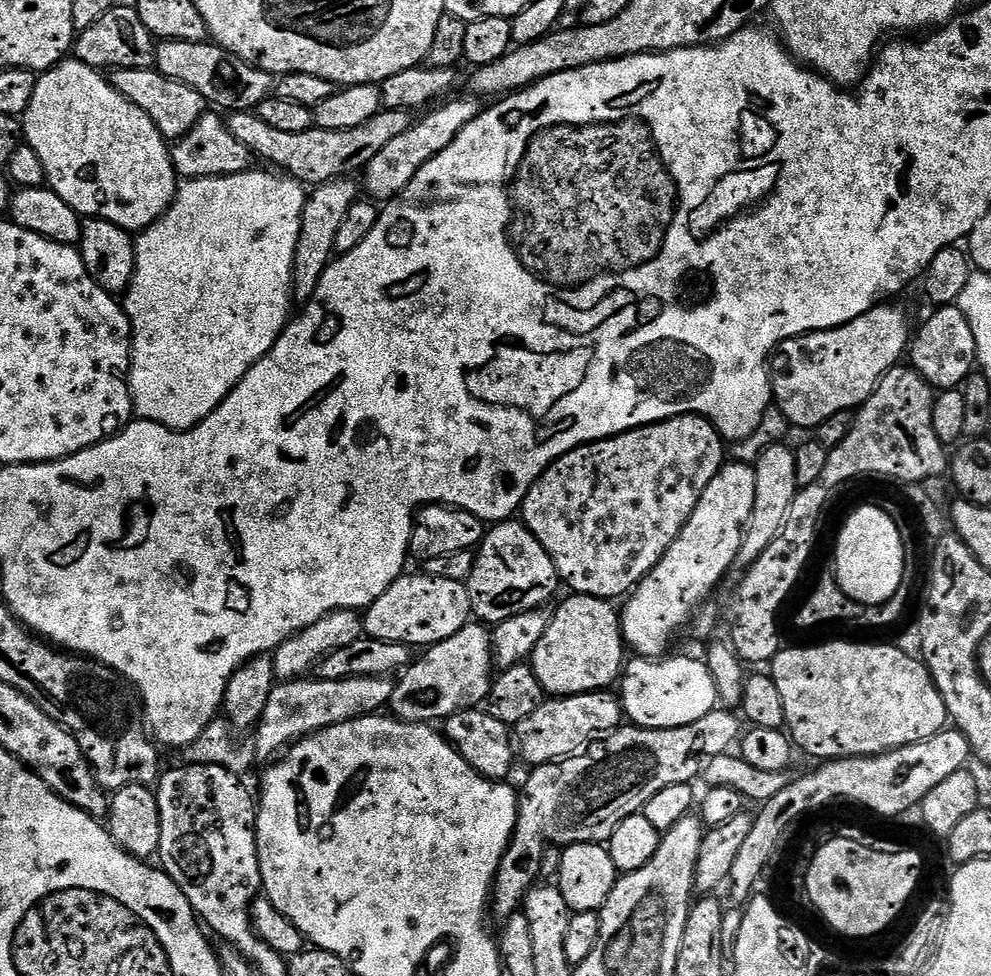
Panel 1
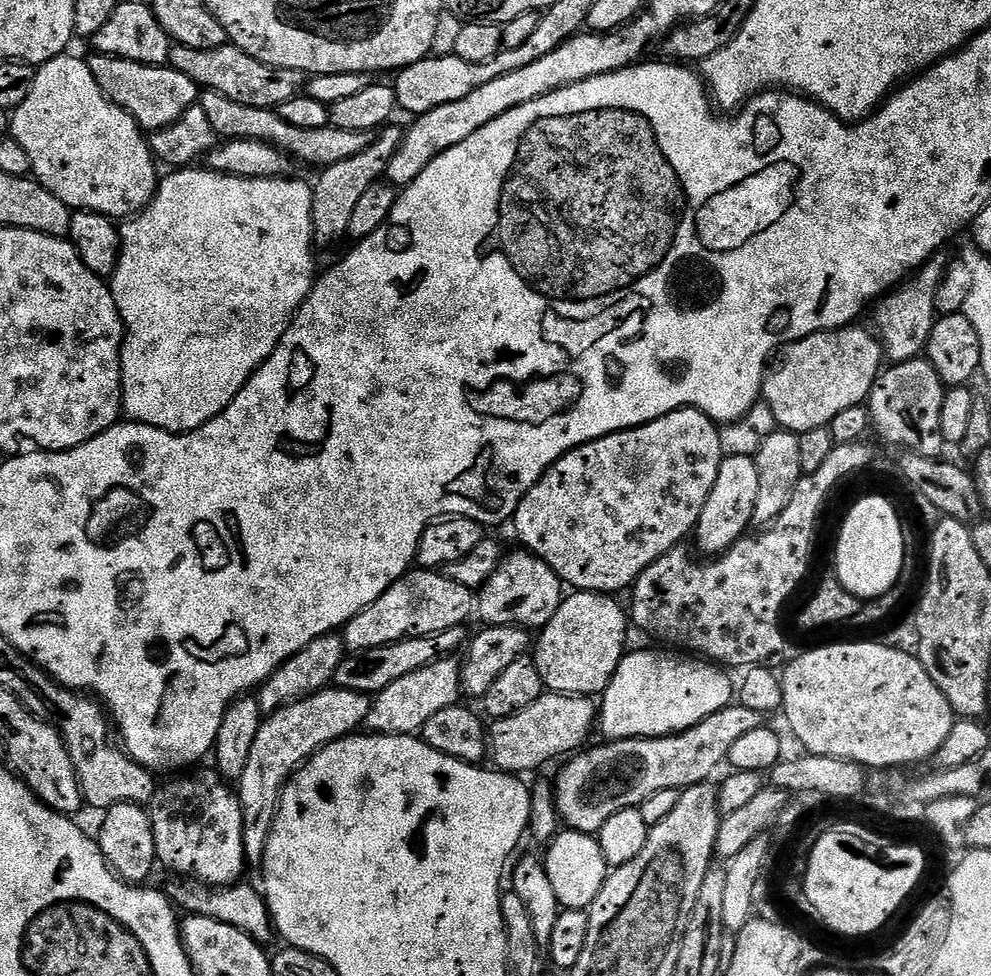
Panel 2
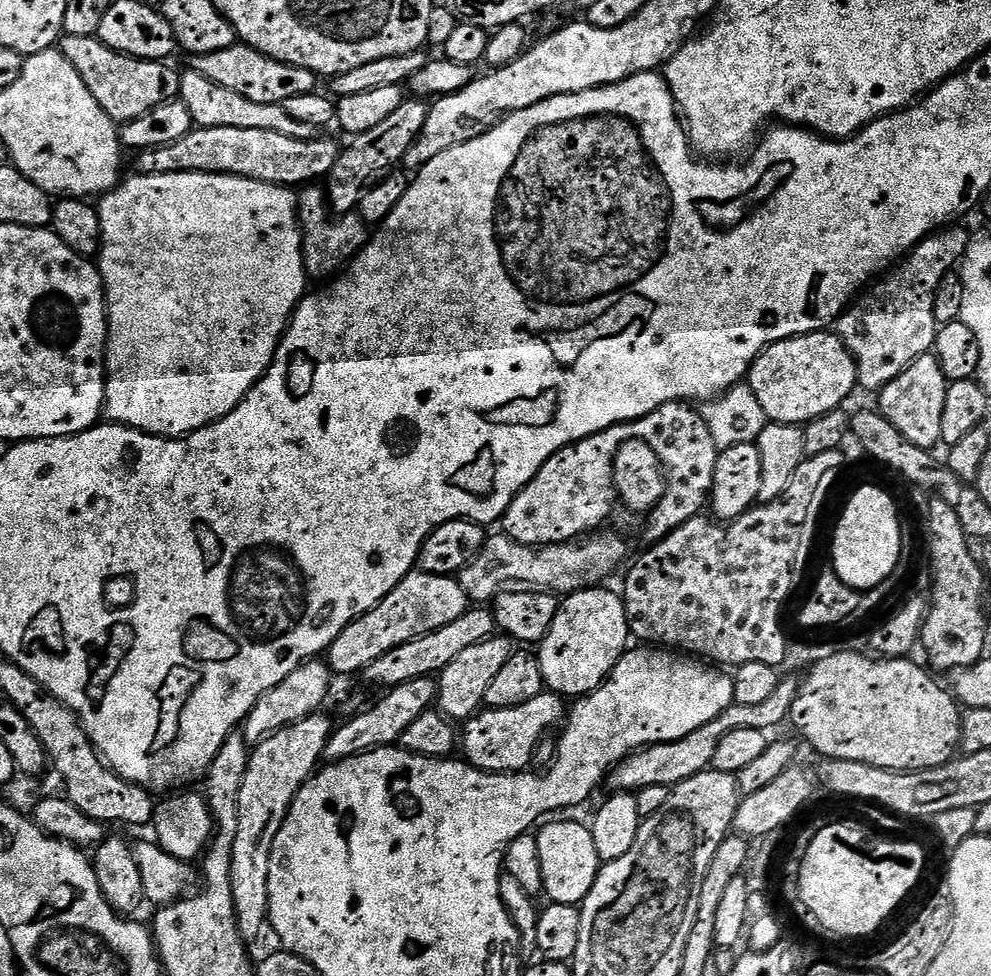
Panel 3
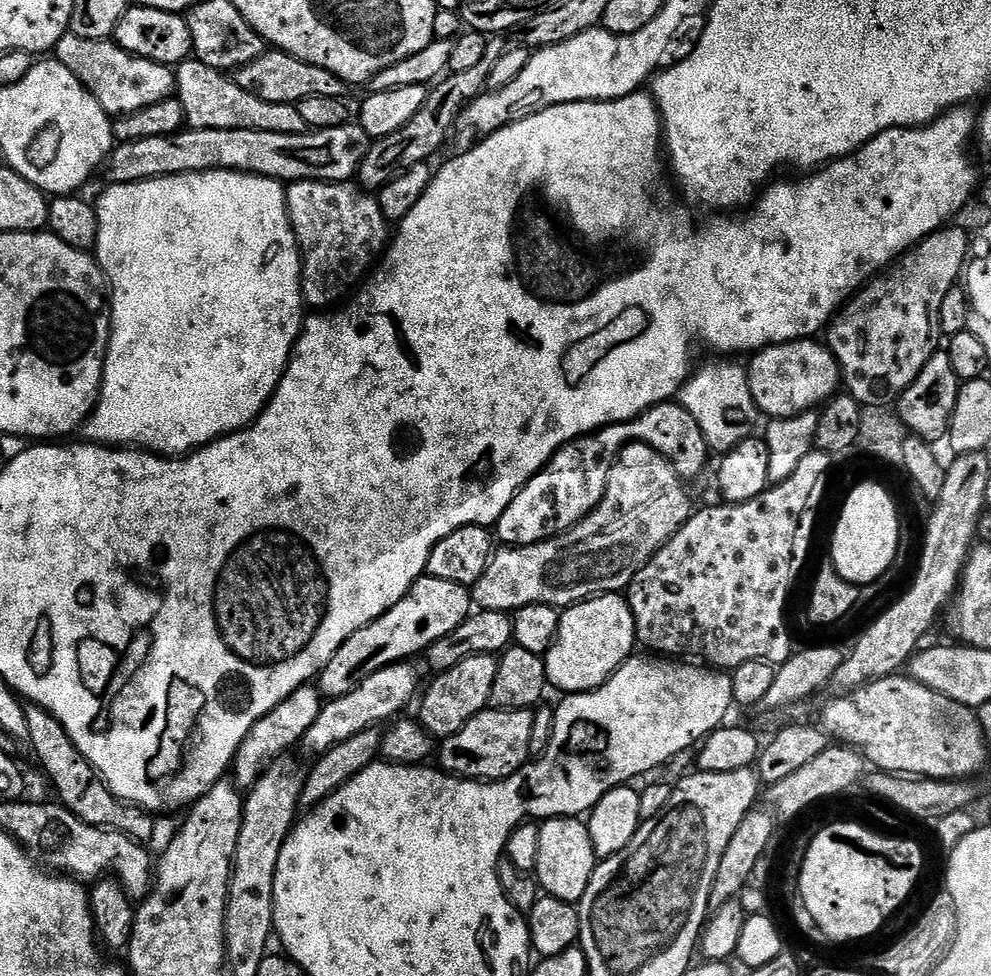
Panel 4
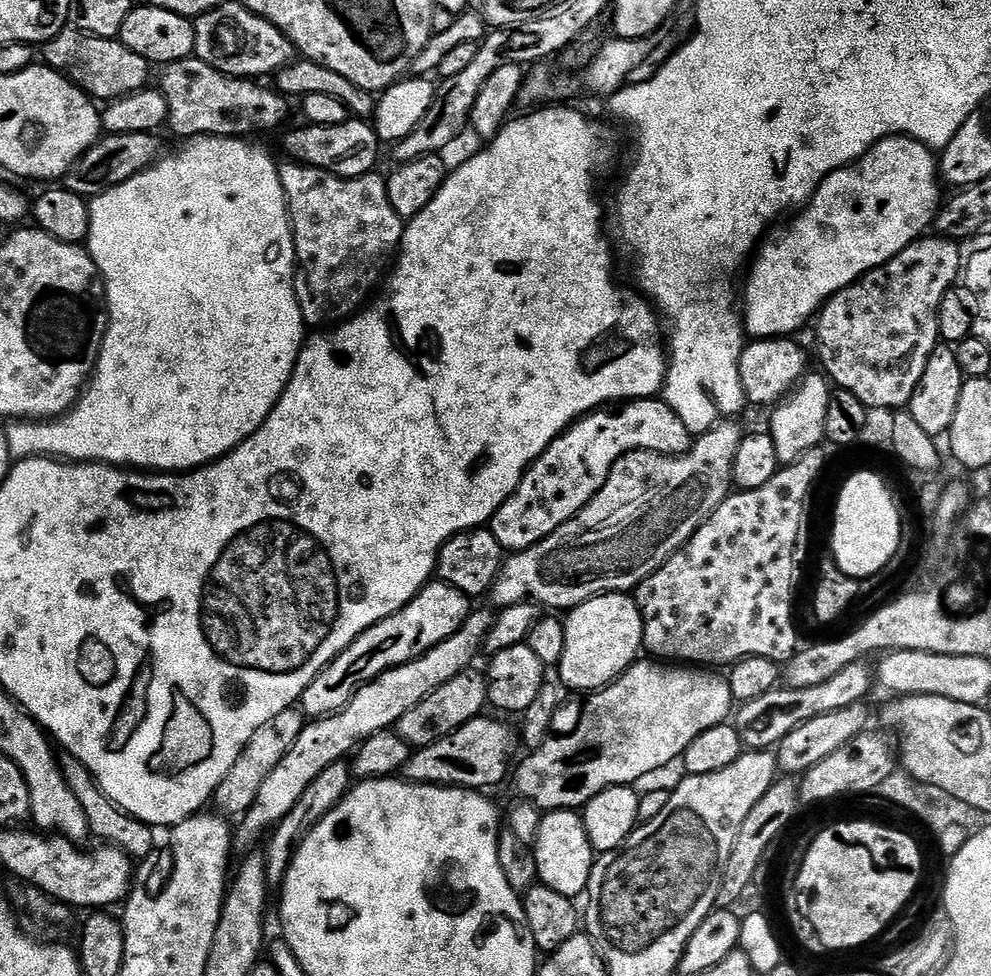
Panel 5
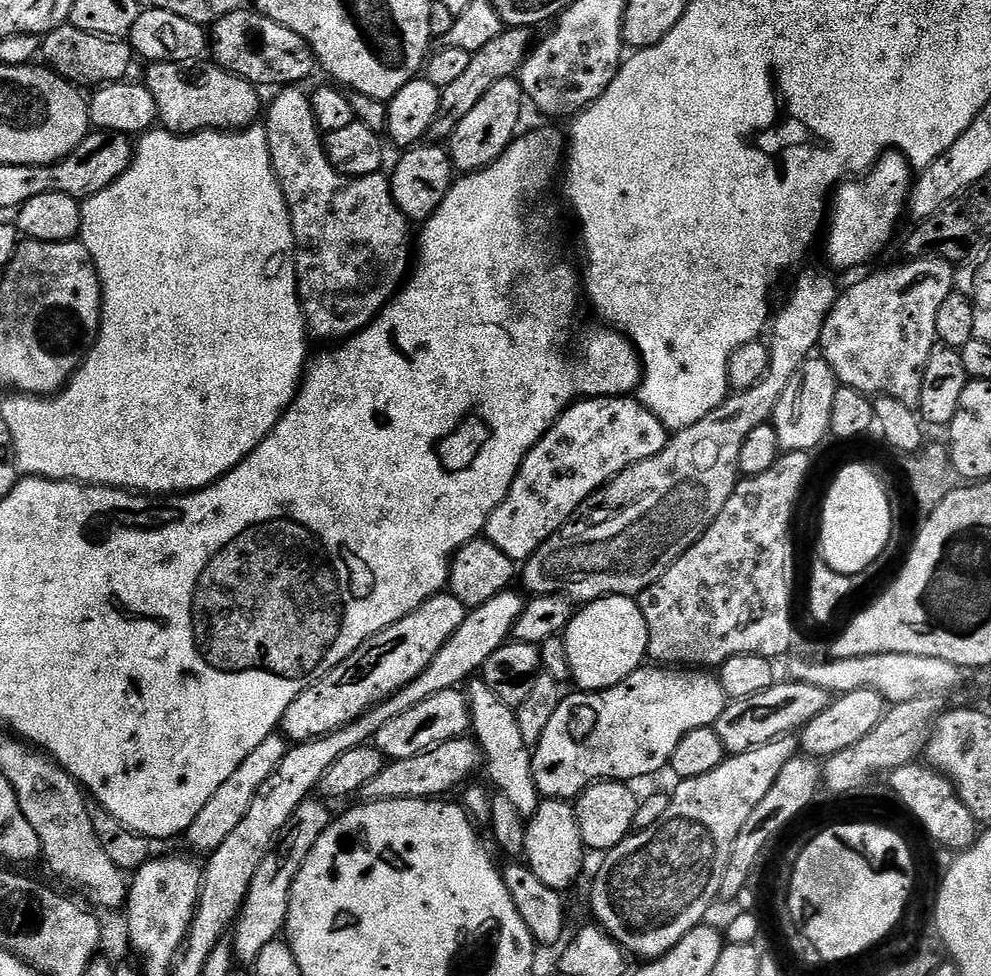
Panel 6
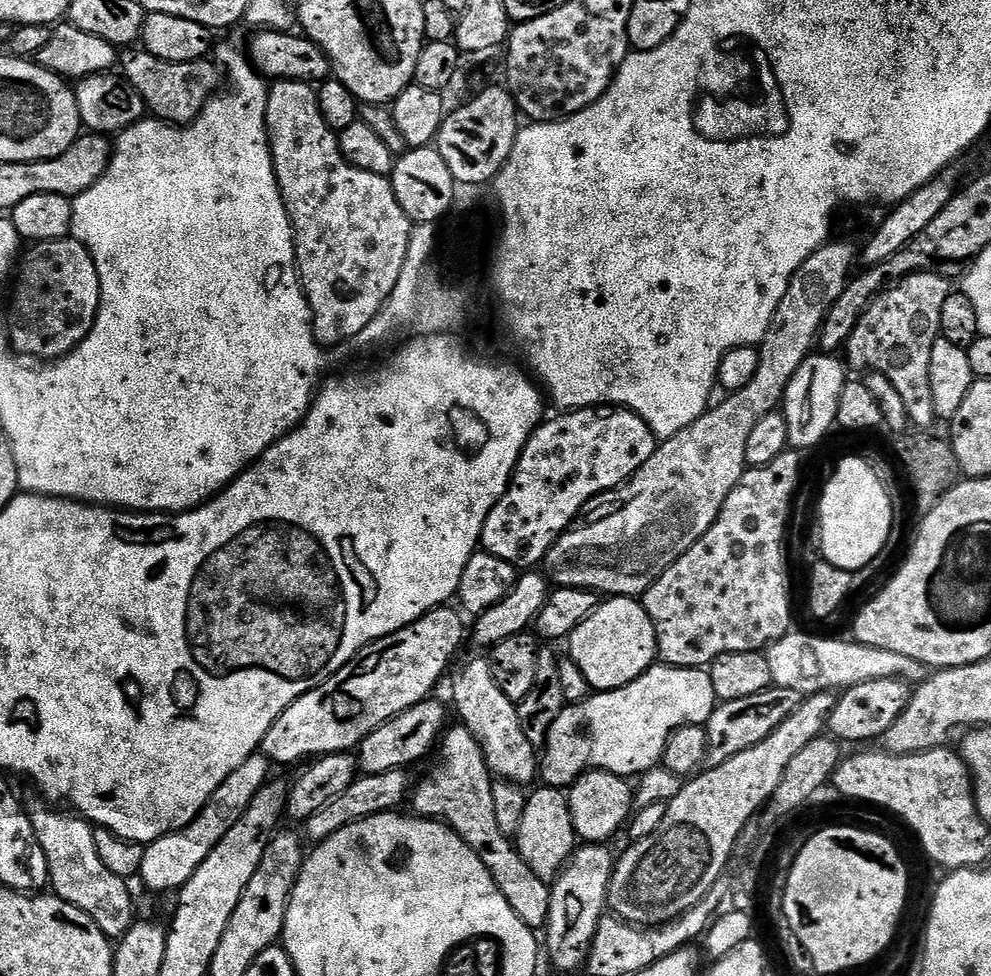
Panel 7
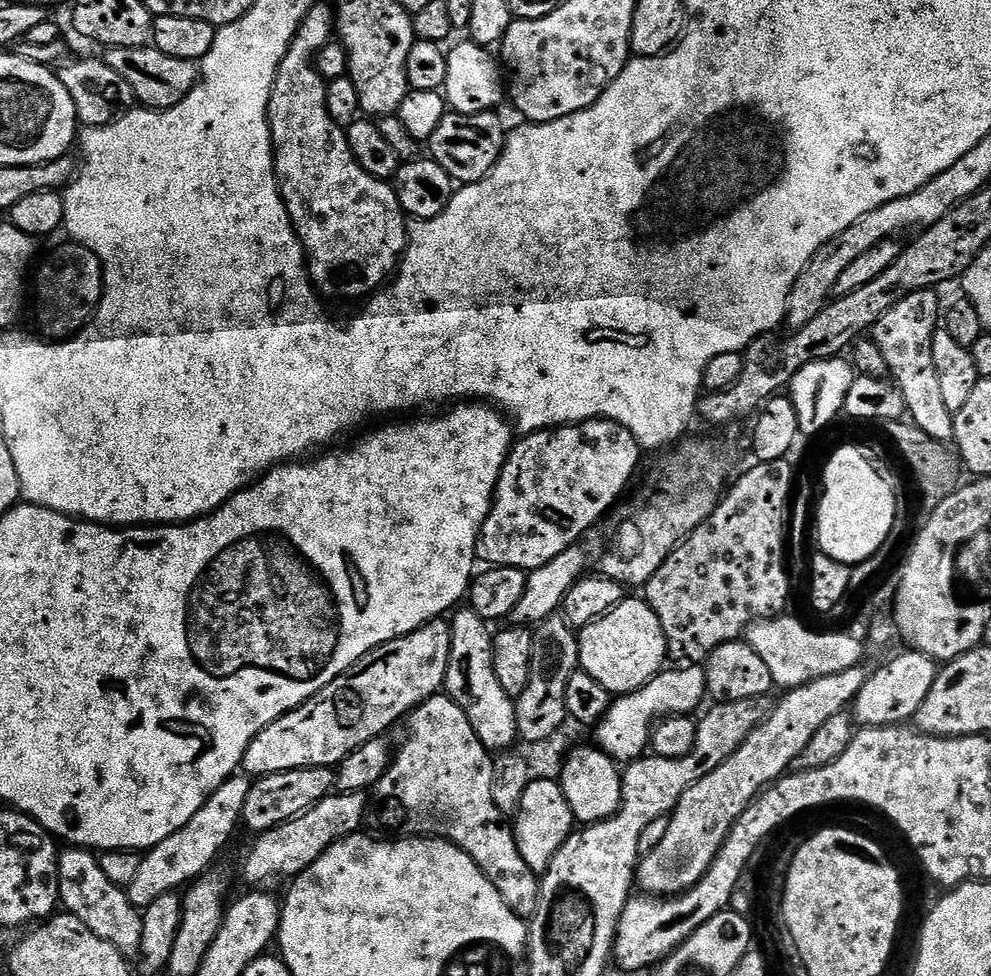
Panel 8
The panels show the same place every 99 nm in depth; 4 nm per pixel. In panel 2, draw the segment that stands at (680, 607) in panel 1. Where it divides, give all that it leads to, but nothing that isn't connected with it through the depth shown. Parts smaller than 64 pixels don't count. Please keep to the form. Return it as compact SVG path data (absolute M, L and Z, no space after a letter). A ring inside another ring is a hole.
M725 456L718 470L718 482L714 482L714 490L710 490L710 498L694 529L694 541L705 552L705 557L715 558L727 552L753 527L754 502L758 502L758 466L755 459Z

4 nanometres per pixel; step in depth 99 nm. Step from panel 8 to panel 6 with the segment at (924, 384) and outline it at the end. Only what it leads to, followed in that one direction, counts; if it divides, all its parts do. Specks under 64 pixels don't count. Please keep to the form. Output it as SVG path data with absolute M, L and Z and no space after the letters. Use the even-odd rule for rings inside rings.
M921 256L919 258L905 259L905 264L896 264L893 268L888 268L885 272L876 272L873 276L868 276L865 280L860 280L857 284L852 284L848 289L841 291L836 297L834 306L828 311L826 322L822 326L822 338L818 345L819 355L834 370L837 381L843 387L857 388L869 398L878 396L889 396L898 398L898 402L906 402L906 406L919 409L920 399L922 398L922 374L926 370L926 362L930 358L930 350L938 342L936 338L936 315L938 306L942 306L946 294L954 291L954 268L947 260L939 260L933 256Z

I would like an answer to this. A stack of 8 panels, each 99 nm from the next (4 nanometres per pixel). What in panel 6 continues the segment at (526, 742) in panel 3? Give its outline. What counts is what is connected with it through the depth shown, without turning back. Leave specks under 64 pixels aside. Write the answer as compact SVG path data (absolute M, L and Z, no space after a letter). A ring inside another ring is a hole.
M459 736L456 740L442 742L428 752L420 752L414 758L388 760L378 775L370 778L366 786L358 793L361 801L369 800L397 800L398 798L414 798L426 800L440 798L445 794L452 794L456 787L459 789L476 771L481 771L482 753L480 745L468 736Z

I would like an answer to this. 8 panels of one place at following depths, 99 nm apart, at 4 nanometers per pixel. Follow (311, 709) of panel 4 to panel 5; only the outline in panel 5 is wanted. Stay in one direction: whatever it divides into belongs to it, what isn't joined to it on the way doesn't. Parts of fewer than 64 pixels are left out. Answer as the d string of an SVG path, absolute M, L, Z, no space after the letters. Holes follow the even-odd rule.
M296 706L287 708L282 714L278 714L278 718L266 722L266 726L262 726L262 730L258 730L258 734L254 734L254 738L246 742L246 750L242 750L242 754L238 754L238 762L230 766L230 774L222 778L214 797L215 811L228 818L243 817L250 810L250 806L254 806L254 798L258 798L262 782L266 782L274 766L278 766L278 762L282 762L282 758L290 754L290 746L298 742L298 734L302 734L305 723L303 711Z

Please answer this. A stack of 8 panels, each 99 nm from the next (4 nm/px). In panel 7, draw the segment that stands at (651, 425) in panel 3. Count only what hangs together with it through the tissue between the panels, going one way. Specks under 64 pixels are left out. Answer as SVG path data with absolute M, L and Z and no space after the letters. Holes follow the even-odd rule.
M578 408L556 415L560 416L553 420L545 419L526 442L506 494L502 494L494 510L490 510L480 535L483 551L516 565L520 570L535 569L554 542L558 542L560 535L576 523L584 507L595 496L601 496L603 492L609 492L629 480L656 453L658 447L650 426L646 426L646 422L642 422L642 418L628 408Z

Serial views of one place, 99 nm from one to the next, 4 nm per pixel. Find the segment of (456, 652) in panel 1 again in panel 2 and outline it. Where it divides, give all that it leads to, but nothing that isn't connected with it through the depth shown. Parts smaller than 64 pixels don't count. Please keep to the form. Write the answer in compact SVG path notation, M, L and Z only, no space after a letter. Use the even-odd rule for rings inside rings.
M441 658L422 670L414 670L414 674L406 674L406 678L398 678L398 682L390 682L386 690L375 693L370 714L366 714L363 727L369 733L382 736L410 736L419 733L425 722L438 714L438 710L446 710L446 706L461 703L461 667L459 659Z

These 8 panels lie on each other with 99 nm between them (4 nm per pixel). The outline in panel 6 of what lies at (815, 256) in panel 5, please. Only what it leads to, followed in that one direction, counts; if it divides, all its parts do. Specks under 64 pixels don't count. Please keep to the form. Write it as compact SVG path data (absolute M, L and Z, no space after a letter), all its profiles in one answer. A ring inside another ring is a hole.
M889 150L859 178L849 178L833 191L826 216L828 260L836 268L860 268L892 240L900 219L905 219L914 169L903 152Z

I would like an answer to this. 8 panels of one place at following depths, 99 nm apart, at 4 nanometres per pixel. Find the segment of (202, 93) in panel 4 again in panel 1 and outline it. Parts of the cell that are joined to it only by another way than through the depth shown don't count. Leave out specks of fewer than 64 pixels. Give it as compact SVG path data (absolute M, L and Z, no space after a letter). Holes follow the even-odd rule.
M384 108L374 114L370 122L354 126L354 130L322 130L313 126L310 130L302 130L302 134L286 134L283 130L277 130L275 126L262 122L255 111L231 113L226 123L230 134L234 134L234 138L238 138L238 142L242 142L242 146L246 146L257 161L265 160L268 163L265 165L283 170L293 180L299 180L305 186L315 186L351 177L367 168L369 162L382 151L382 146L394 142L394 138L399 138L412 128L414 116L411 111Z

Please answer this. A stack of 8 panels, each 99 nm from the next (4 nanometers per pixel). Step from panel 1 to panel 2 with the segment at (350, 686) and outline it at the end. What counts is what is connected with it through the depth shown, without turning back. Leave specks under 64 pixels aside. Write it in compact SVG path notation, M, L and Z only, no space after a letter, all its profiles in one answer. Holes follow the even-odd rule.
M329 686L261 719L254 746L250 746L250 758L246 758L246 770L242 770L238 781L244 819L244 854L249 865L259 865L264 859L266 842L276 821L276 809L280 807L284 785L315 752L330 742L353 735L363 725L366 714L370 714L372 701L371 695Z

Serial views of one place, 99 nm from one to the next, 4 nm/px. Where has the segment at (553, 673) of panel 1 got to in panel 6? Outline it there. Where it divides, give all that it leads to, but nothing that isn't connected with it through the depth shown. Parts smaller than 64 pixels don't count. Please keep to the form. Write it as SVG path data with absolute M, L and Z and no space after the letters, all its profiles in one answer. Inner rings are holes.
M604 596L600 600L590 600L584 608L575 613L568 629L564 631L566 658L570 658L572 680L577 689L585 692L605 692L607 688L618 686L630 674L634 674L645 663L648 656L648 631L646 618L642 618L639 603L631 596Z

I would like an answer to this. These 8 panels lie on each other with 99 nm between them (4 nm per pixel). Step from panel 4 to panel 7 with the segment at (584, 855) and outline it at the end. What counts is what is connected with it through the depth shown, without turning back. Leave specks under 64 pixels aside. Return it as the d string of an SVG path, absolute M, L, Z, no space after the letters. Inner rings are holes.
M547 786L537 787L536 790L526 802L526 814L522 814L522 826L518 826L514 843L526 866L530 866L538 878L552 882L571 860L572 853L578 847L578 837L570 818L567 795L561 789Z

